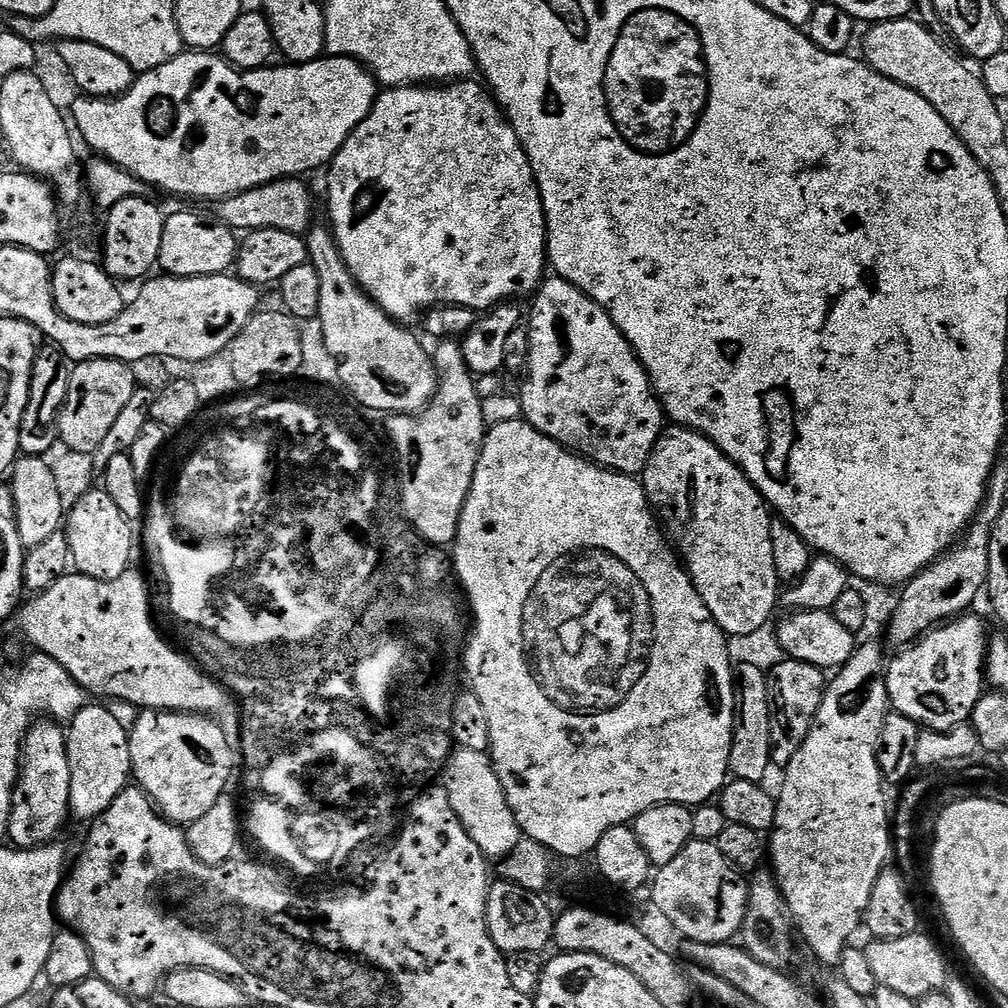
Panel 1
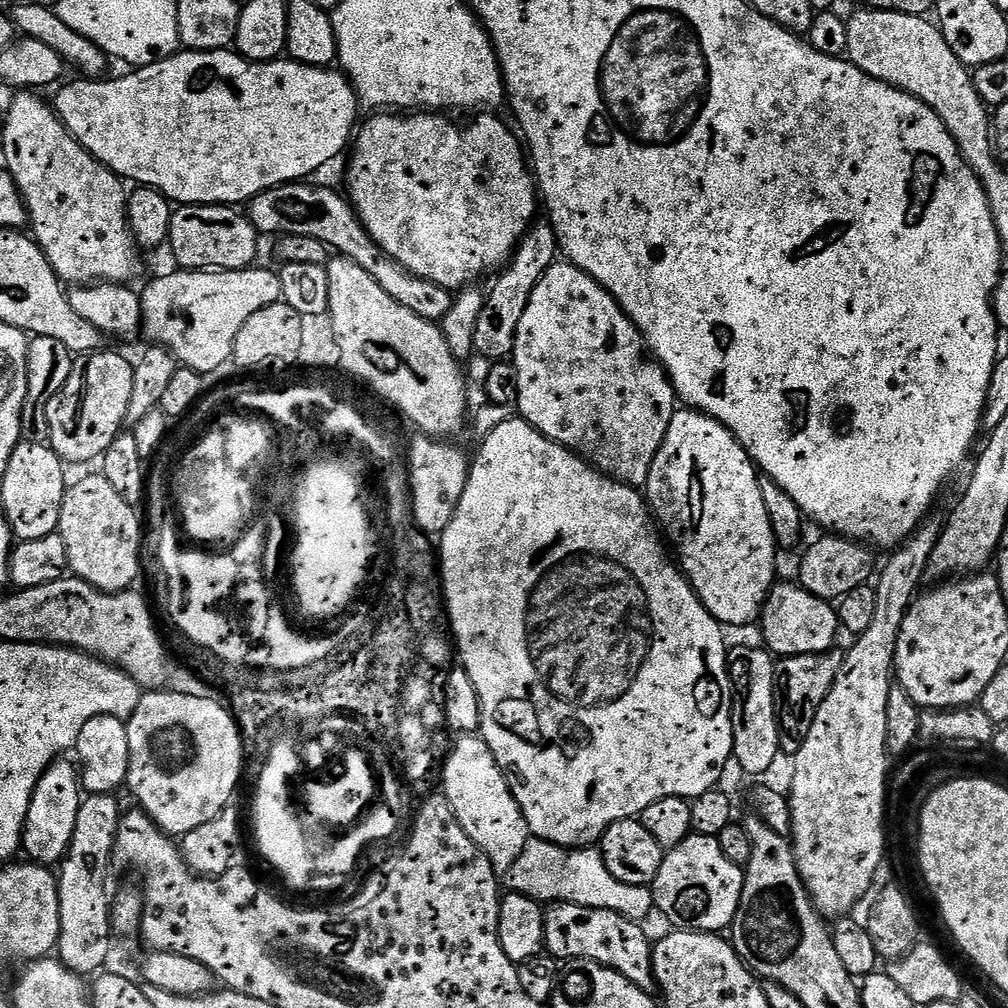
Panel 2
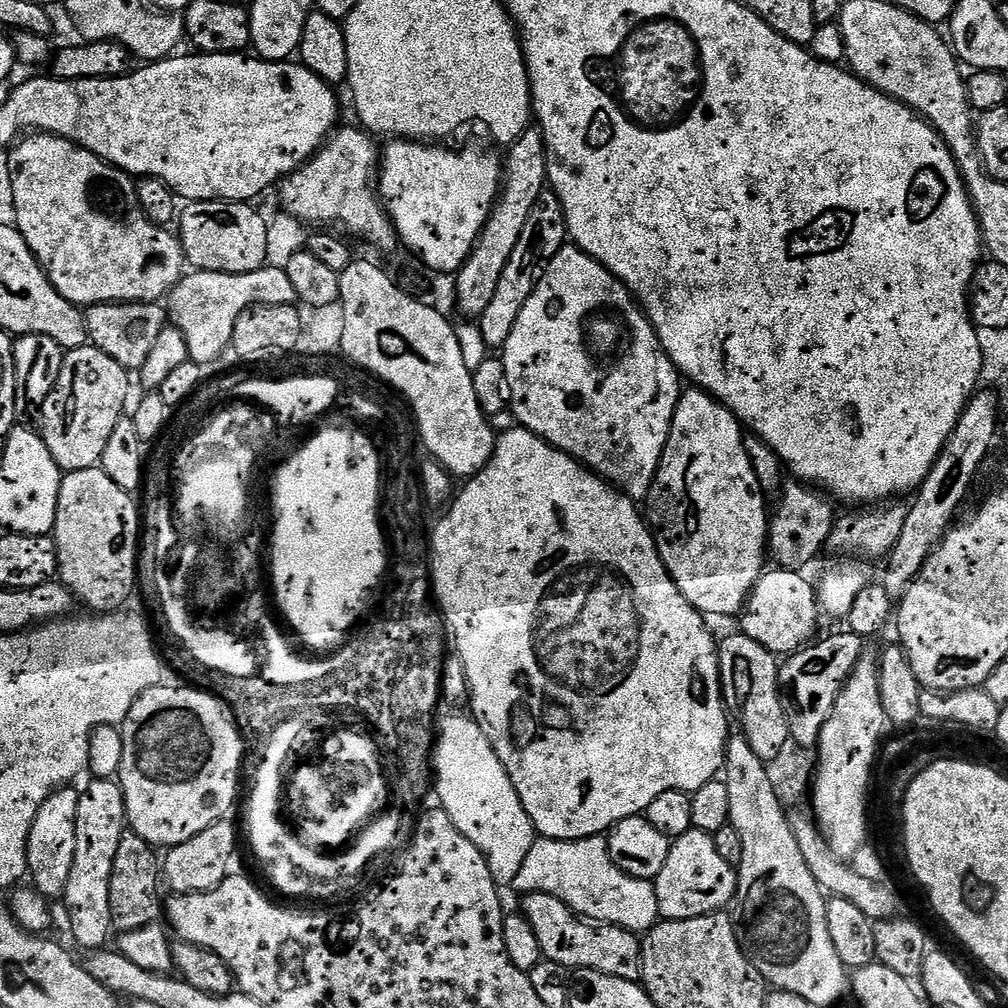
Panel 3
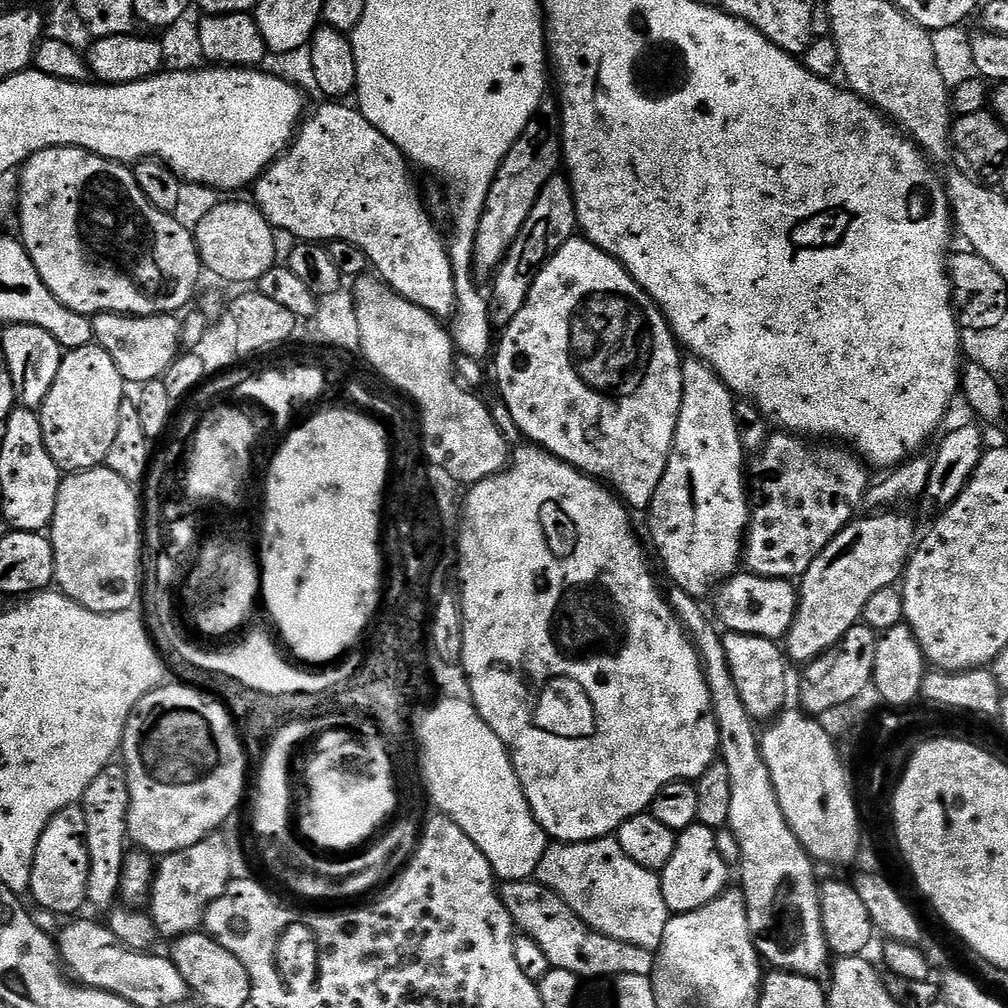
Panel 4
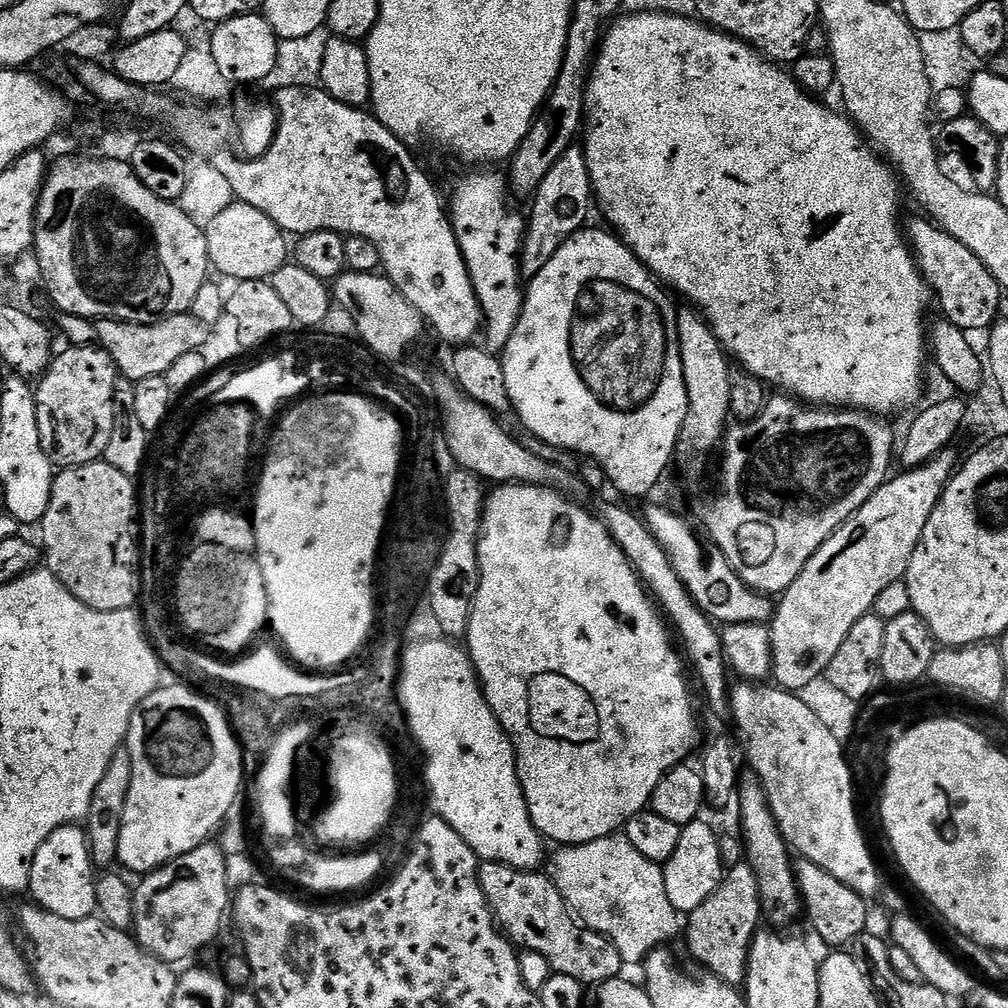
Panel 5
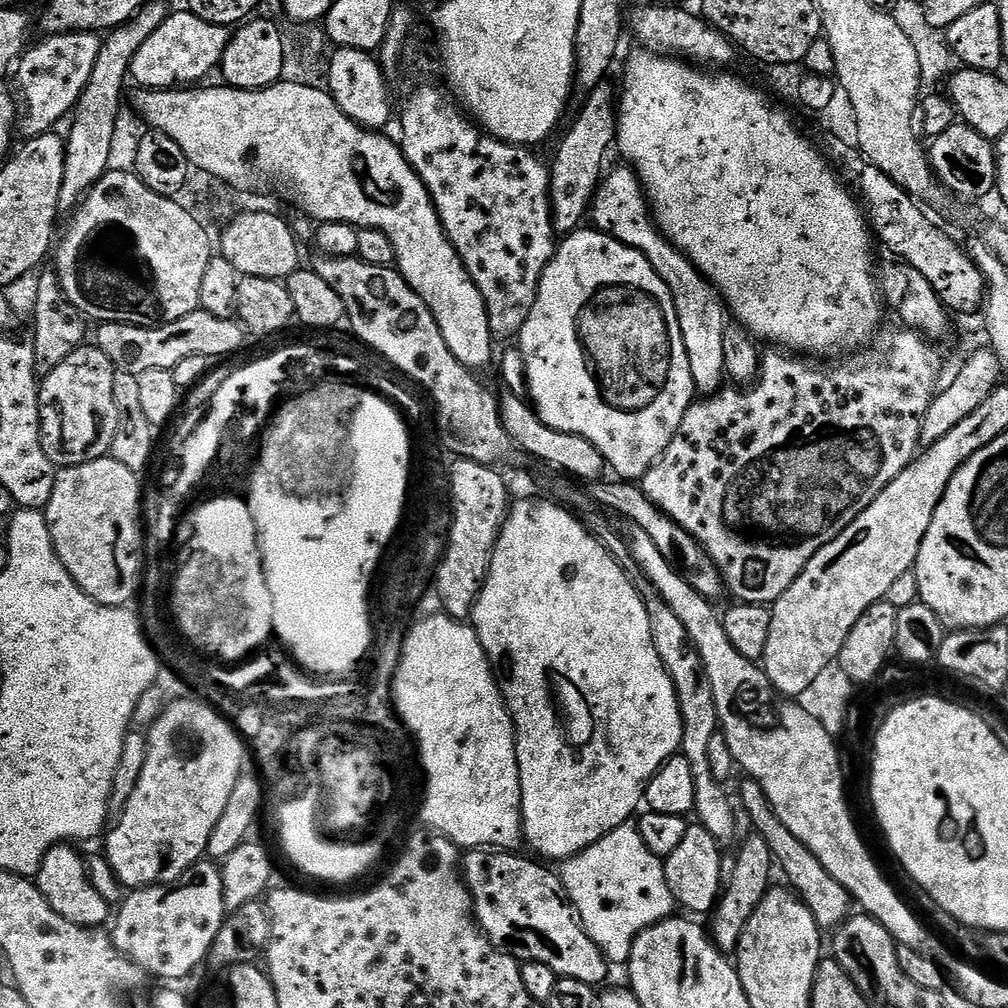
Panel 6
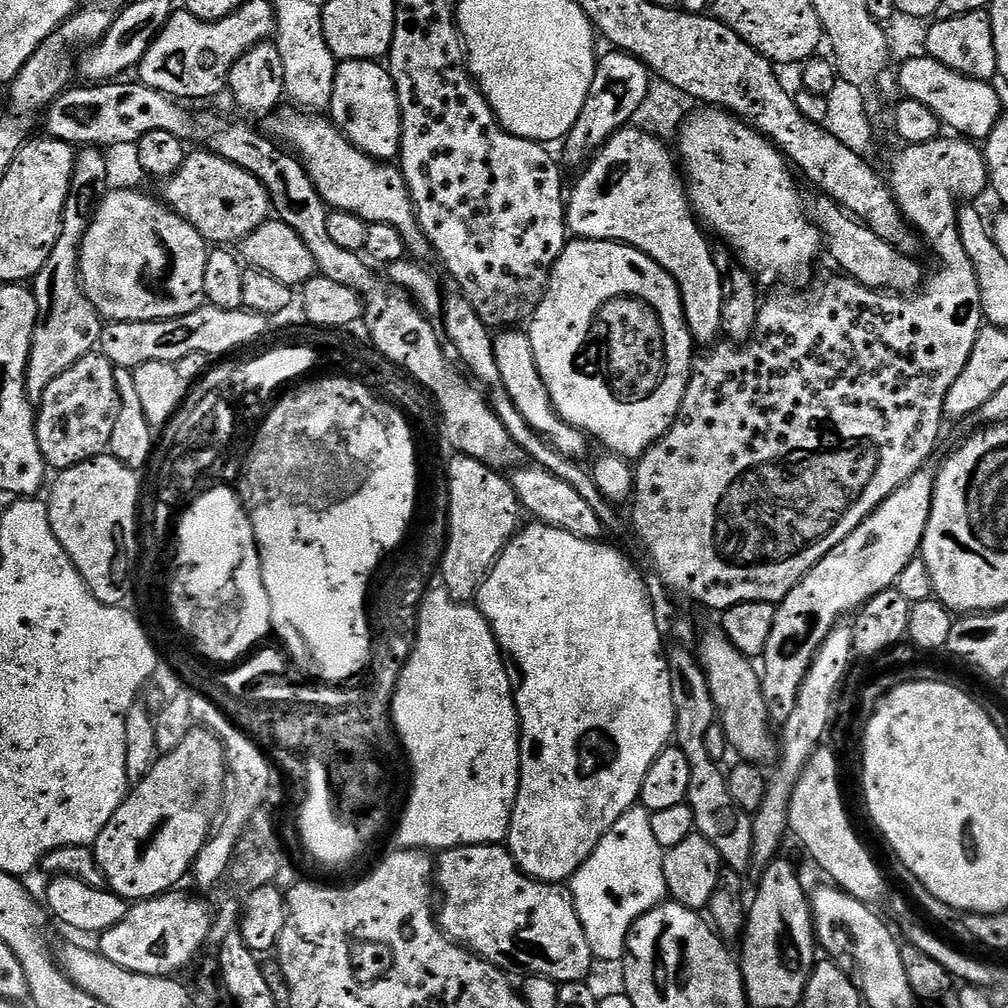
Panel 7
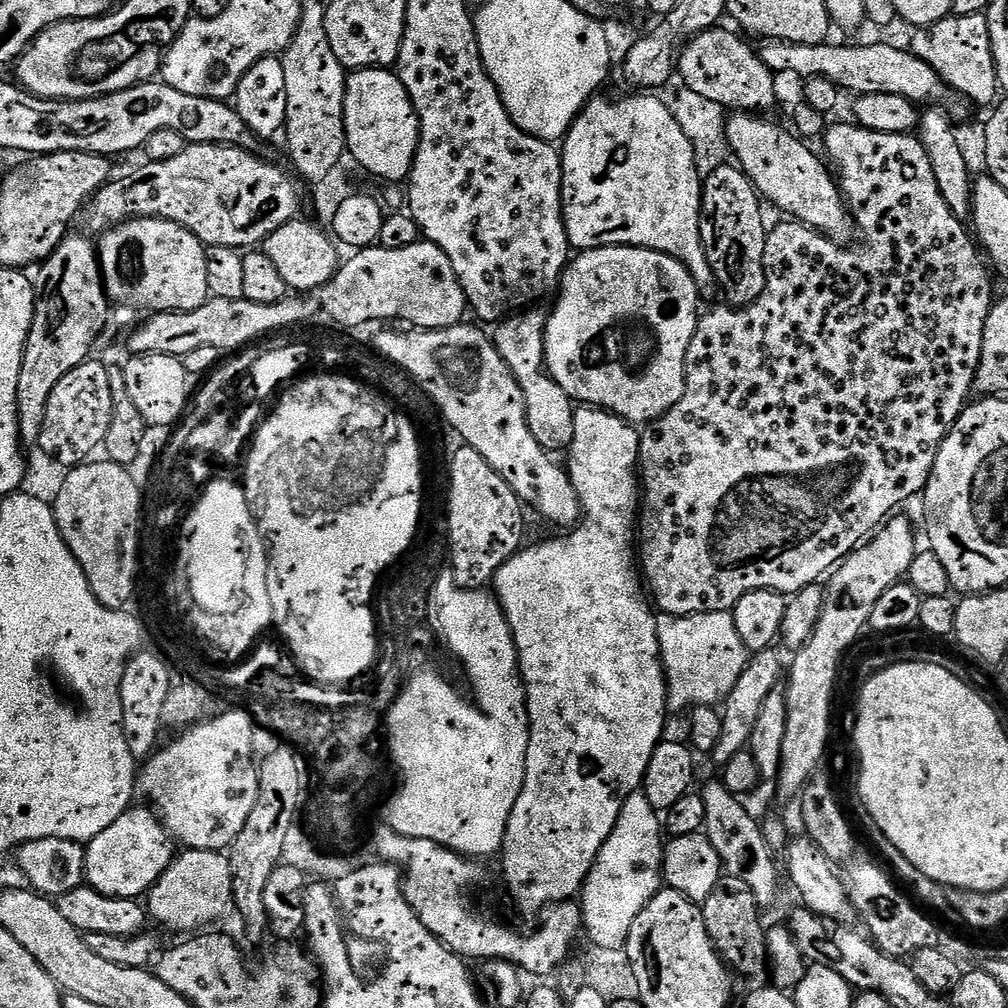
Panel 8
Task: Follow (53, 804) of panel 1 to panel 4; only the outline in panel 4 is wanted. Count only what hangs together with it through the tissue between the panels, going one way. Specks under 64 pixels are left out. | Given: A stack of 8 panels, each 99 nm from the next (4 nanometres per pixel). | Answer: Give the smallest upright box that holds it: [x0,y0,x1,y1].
[28,806,90,918]

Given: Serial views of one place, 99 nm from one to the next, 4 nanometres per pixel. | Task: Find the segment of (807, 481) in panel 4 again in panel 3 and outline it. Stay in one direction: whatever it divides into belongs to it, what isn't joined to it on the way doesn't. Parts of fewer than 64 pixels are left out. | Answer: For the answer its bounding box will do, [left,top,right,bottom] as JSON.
[766,482,834,570]

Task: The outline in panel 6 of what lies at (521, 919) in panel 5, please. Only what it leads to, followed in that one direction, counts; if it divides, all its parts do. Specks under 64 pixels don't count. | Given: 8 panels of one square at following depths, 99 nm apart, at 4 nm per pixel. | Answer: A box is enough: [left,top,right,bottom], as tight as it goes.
[463,850,610,986]

